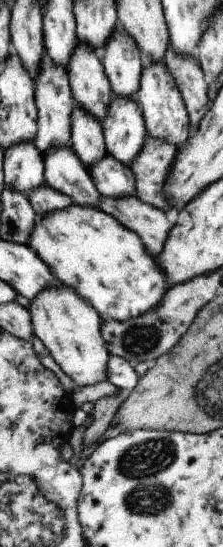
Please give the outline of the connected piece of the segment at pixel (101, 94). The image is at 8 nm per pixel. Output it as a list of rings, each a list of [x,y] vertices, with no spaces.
[[[77,43],[66,64],[68,85],[75,104],[91,113],[99,122],[103,120],[107,105],[113,96],[100,60],[100,53],[87,43]]]

